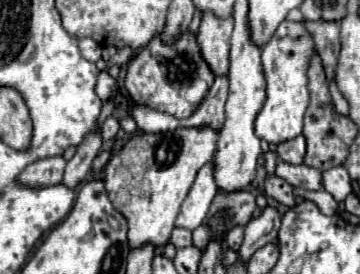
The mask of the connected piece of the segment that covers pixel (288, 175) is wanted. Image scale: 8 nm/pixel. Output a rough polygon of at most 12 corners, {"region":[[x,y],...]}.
{"region":[[278,161],[276,175],[292,187],[322,189],[322,171]]}

